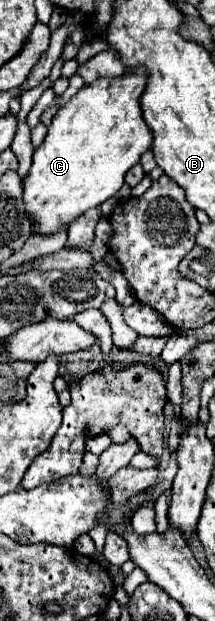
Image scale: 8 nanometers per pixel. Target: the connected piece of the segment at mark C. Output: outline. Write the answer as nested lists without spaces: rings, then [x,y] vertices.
[[[143,69],[125,73],[117,81],[95,81],[93,85],[83,85],[79,93],[55,113],[47,137],[35,149],[33,165],[23,179],[25,213],[33,225],[35,235],[47,237],[61,231],[63,227],[69,229],[71,223],[77,221],[89,207],[97,207],[101,201],[107,201],[121,189],[125,173],[139,163],[141,153],[145,153],[153,141],[151,129],[143,123],[139,107],[139,95],[143,87]]]

